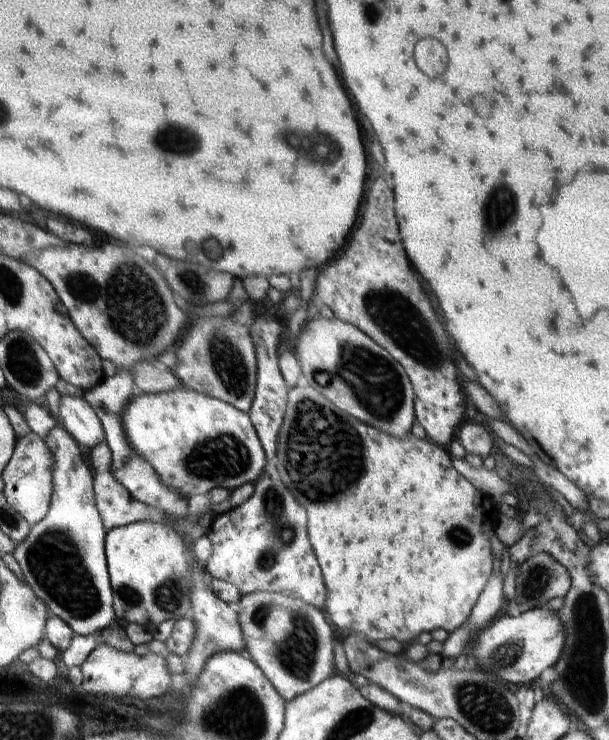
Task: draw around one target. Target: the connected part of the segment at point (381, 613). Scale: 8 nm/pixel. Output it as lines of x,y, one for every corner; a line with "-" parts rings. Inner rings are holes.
310,385
307,387
291,387
287,398
286,414
283,416
280,436
278,436
278,450
276,450
276,468
280,472
280,480
284,486
292,492
296,502
304,506
308,514
308,536
314,548
314,554
320,562
320,568
326,585
326,602
324,608
330,614
330,620
334,626
342,628
345,635
358,634
364,636
368,641
386,640
394,638
398,642
412,643
422,632
432,632
432,630
446,630
454,632
460,628
468,618
482,594
490,575
493,573
494,557
491,551
490,535
495,531
499,509
495,501
472,486
464,476
460,476
452,464
452,456
443,447
434,444
429,439
420,439
408,433
406,436
390,436
376,428
352,418
350,414
338,410
334,404
330,404
320,392
316,392
-
320,438
326,438
330,442
320,442

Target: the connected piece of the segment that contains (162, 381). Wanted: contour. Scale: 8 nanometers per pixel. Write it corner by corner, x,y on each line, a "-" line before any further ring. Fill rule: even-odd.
148,362
132,364
132,382
138,391
158,394
180,388
183,384
171,371
162,371

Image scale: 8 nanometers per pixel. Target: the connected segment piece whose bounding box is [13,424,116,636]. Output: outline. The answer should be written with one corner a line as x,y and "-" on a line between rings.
57,424
46,436
44,444
52,454
52,496
49,501
48,514
38,524
32,524
26,540
17,543
13,555
20,566
25,582
30,590
47,606
50,614
63,620
76,635
88,636
98,630
104,630
112,622
116,622
113,607
112,587
108,576
105,555
105,536
100,513
95,505
94,477
90,468
86,466
78,443
71,434

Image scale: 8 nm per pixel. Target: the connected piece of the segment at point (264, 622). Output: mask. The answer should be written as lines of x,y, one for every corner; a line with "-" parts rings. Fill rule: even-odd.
266,591
242,595
242,598
231,604
231,607
238,614
244,632
247,655
262,670
276,692
279,692
286,702
312,690
317,684
337,672
334,663
334,628
326,622
321,609
306,604
300,598

